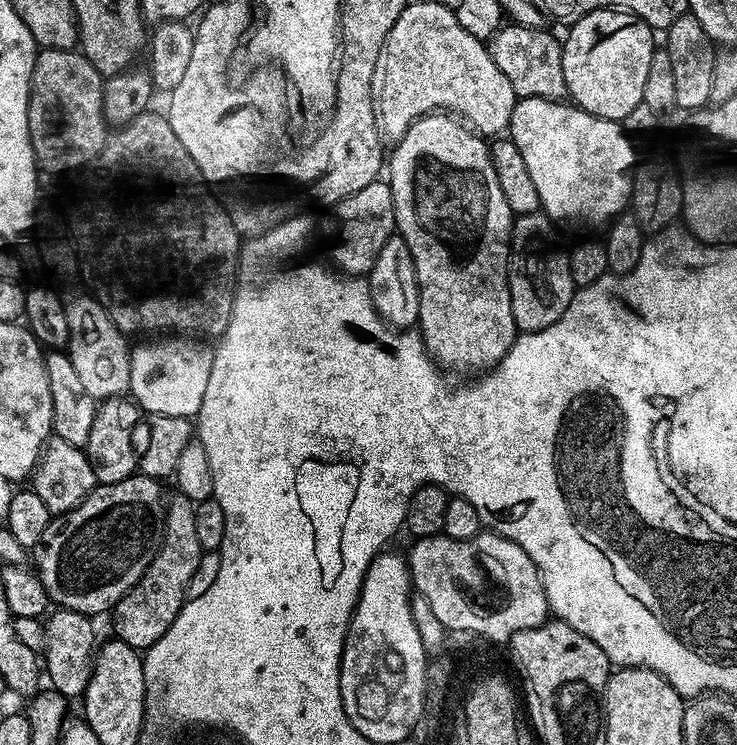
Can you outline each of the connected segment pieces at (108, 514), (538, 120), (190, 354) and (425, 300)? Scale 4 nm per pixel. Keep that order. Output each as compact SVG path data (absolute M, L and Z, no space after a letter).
M133 474L122 482L97 484L89 496L69 512L53 515L34 549L34 572L40 577L49 601L57 609L65 608L96 618L99 612L111 613L116 603L142 579L164 541L166 499L160 493L161 481Z
M525 96L517 99L507 131L514 146L518 146L519 152L522 153L522 159L526 161L526 170L530 170L530 179L538 189L541 209L549 220L561 225L564 223L604 226L629 207L632 195L630 173L637 163L636 152L628 141L629 133L617 121L592 116L571 102Z
M168 334L163 338L152 338L149 344L140 344L131 349L130 396L145 413L152 416L195 417L202 406L202 394L206 394L206 382L210 382L210 366L213 349L207 348L200 338L189 338L184 334Z
M443 111L429 112L427 116L419 116L406 130L406 134L395 141L390 159L386 164L386 179L392 187L394 198L394 214L396 215L396 232L410 246L410 254L414 258L414 270L418 278L420 291L420 319L418 331L424 339L424 349L436 361L441 369L457 368L460 372L480 374L485 370L496 367L496 363L510 350L515 342L518 329L514 322L514 314L510 306L510 290L508 289L508 249L512 243L512 222L514 213L510 206L506 206L506 197L502 195L502 186L498 186L498 174L494 174L492 165L492 149L489 141L473 130L467 123L461 122L455 115L445 114Z

